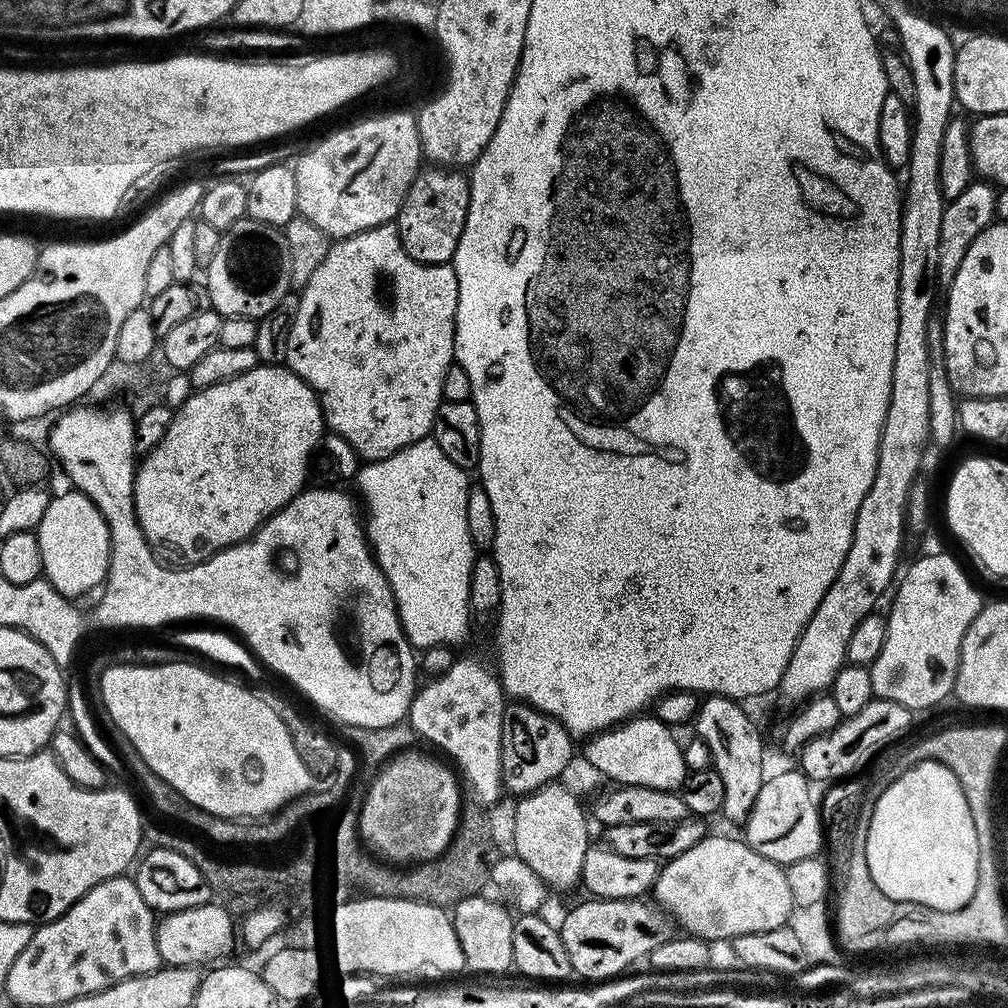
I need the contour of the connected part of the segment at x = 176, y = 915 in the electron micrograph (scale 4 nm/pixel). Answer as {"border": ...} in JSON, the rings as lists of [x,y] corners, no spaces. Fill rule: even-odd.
{"border":[[[216,902],[161,915],[156,926],[161,961],[174,968],[190,968],[226,955],[232,948],[232,920],[233,913]]]}

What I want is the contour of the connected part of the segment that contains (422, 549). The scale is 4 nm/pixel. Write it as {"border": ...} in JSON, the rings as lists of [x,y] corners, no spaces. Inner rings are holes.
{"border":[[[425,438],[398,450],[398,454],[390,454],[390,458],[365,463],[354,477],[354,484],[360,487],[361,497],[359,496],[359,499],[362,504],[362,499],[364,499],[364,504],[368,507],[366,531],[368,542],[372,545],[372,557],[376,559],[378,566],[384,571],[390,582],[390,590],[394,594],[394,602],[398,610],[398,618],[402,622],[402,630],[406,634],[408,643],[416,650],[423,650],[439,644],[456,646],[459,640],[464,640],[468,636],[468,616],[470,617],[468,599],[470,598],[470,570],[474,559],[474,545],[470,538],[470,526],[466,526],[466,498],[468,497],[470,481],[464,476],[467,476],[465,469],[459,468],[454,462],[450,462],[450,458],[446,458],[446,454],[442,454],[442,450],[436,445],[435,440]]]}

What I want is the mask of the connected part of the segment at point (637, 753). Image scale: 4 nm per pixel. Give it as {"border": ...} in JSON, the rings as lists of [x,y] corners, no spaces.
{"border":[[[641,714],[630,720],[617,724],[614,728],[608,728],[605,732],[597,732],[595,736],[587,741],[584,748],[584,756],[588,764],[596,772],[615,782],[617,785],[633,784],[634,786],[646,786],[654,790],[677,791],[683,785],[684,779],[688,777],[689,771],[684,761],[684,749],[681,741],[676,741],[677,734],[671,727],[663,724],[652,714]]]}

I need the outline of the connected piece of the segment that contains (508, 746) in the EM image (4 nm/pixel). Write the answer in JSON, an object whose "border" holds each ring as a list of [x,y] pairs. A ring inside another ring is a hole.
{"border":[[[523,702],[507,705],[502,726],[502,774],[505,789],[516,798],[559,781],[572,760],[574,737],[553,716]]]}

